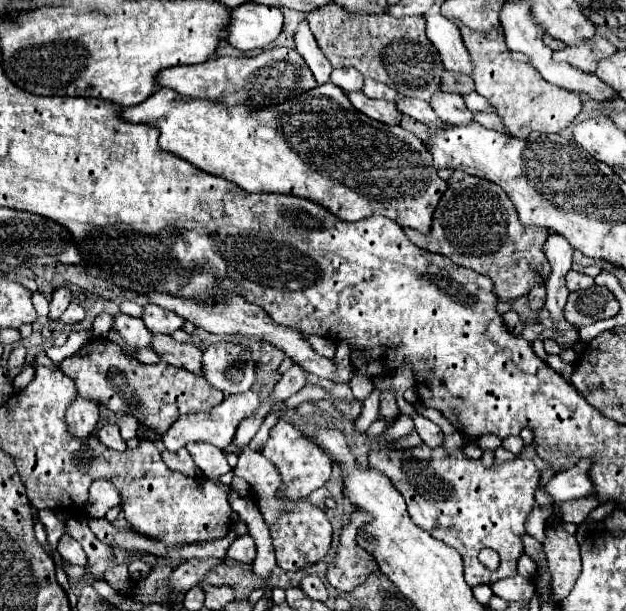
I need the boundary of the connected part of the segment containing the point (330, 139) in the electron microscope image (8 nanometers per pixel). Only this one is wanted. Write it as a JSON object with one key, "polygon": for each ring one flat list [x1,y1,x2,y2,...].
{"polygon":[[333,83,317,85,277,105,249,109,243,103,225,105,211,99,181,97,177,91,161,87,135,107,119,107,119,117,129,123,153,125,159,129,159,147,173,153,201,171,225,177,249,193,289,193,313,199,331,209,343,221,359,221,371,215,385,215,401,227,427,233,433,211,447,189,447,181,437,175,431,153,409,131,369,119,347,101,347,95]]}

